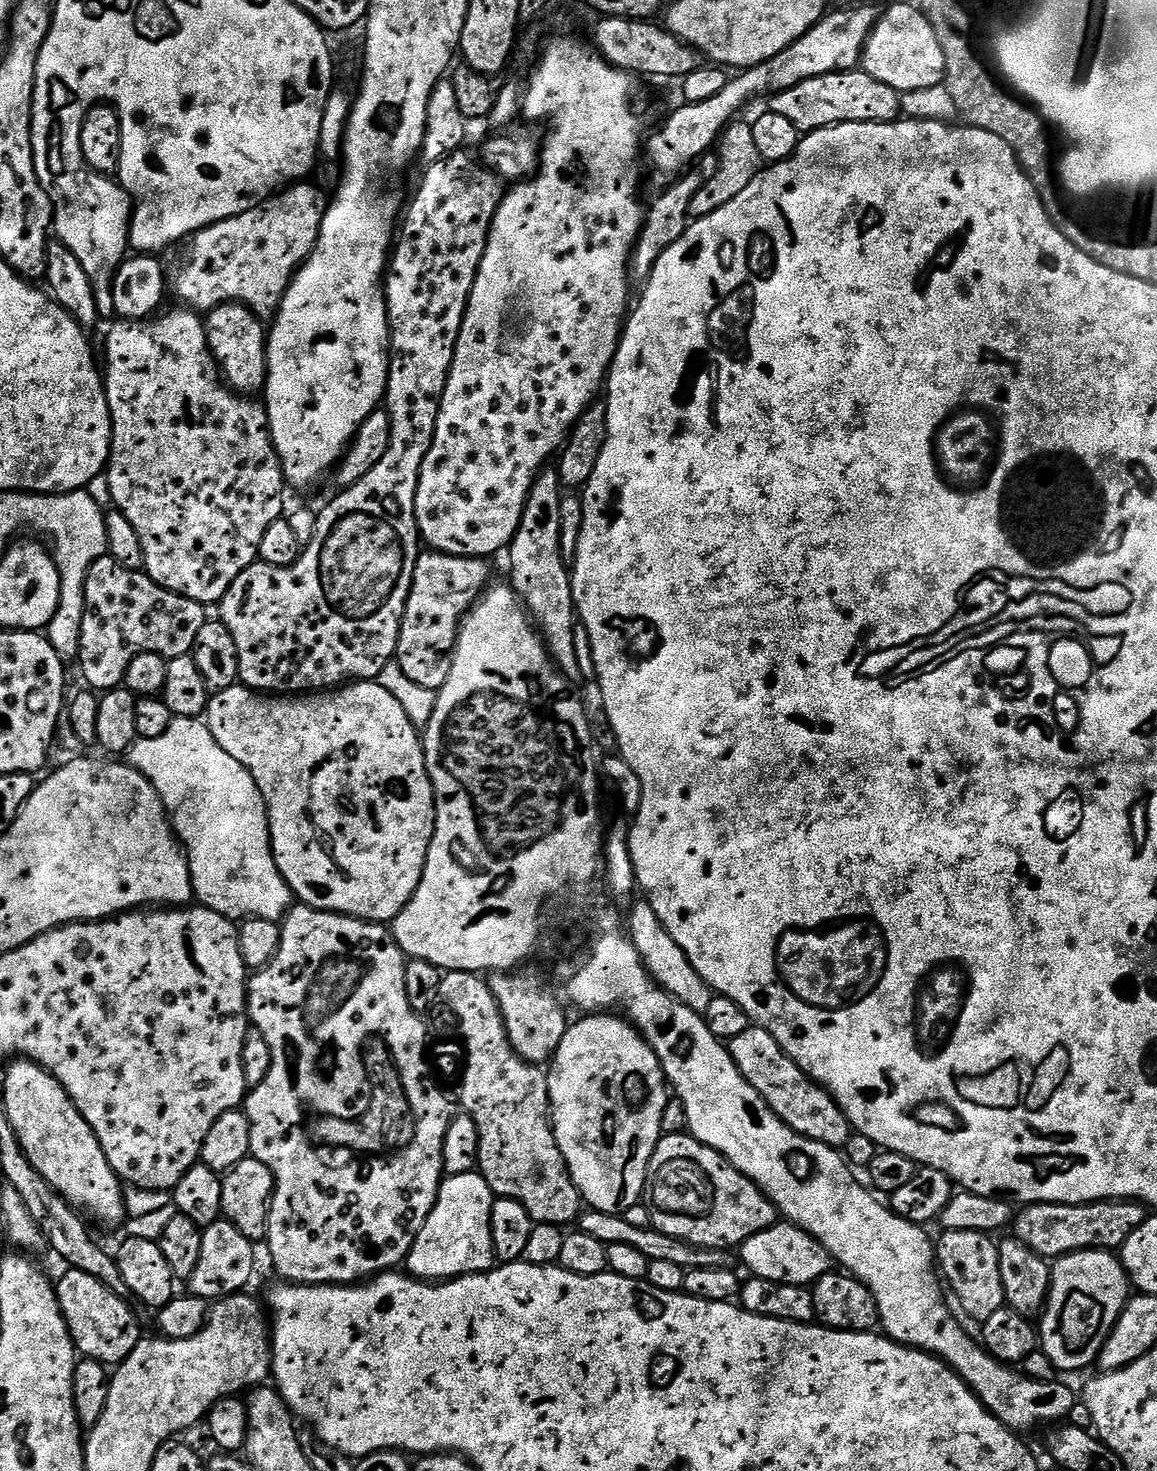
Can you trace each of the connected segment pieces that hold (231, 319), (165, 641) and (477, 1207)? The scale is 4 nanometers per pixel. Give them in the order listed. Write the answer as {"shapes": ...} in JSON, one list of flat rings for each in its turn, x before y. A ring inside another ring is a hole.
{"shapes":[[[223,304,210,309,203,317,203,322,208,339,208,349,212,351,224,383,237,394,259,393,268,380,268,332,265,321,255,316,245,304]],[[109,555,98,558,98,562,90,566,90,574,86,574,84,597,86,610,82,614,82,638,78,665,80,664,80,672,88,683,85,685,100,694,123,685,126,670,130,670,130,662,134,662,138,654,143,652,158,654,167,661,189,655,198,638,198,630,202,630,206,622,205,605,163,588,162,585,154,583,147,572,130,570]],[[479,1171,445,1175,440,1181,434,1210,430,1210,426,1226,418,1230,414,1246,408,1252,407,1271,418,1280,443,1282,476,1272,490,1272,497,1267,494,1234,490,1230,493,1199,492,1187]]]}

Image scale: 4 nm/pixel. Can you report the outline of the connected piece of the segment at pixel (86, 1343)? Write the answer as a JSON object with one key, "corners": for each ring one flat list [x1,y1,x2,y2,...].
{"corners":[[68,1268,61,1280,55,1281,62,1318,70,1330,77,1353,85,1360,96,1360,105,1366,118,1366,138,1347,142,1339,140,1324,125,1297,114,1294,98,1278]]}

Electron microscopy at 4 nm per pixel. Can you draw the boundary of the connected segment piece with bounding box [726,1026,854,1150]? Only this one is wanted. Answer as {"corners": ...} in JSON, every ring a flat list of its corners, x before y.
{"corners":[[750,1026,738,1034,738,1038,727,1041,728,1053,732,1056,734,1066,754,1086,754,1090,798,1134,802,1134,811,1140,820,1140,826,1146,837,1150,843,1149,849,1138,854,1135,851,1122,846,1114,838,1106,838,1102,825,1088,820,1087,815,1080,800,1069,795,1062,786,1055,782,1046,774,1042,774,1034,770,1034,765,1028]]}

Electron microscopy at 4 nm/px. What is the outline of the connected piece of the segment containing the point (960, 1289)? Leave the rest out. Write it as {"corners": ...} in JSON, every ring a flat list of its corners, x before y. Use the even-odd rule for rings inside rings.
{"corners":[[954,1230,953,1232,941,1231,934,1244,934,1260,938,1265,939,1275,943,1283,952,1287,956,1300,960,1303,959,1311,969,1316,976,1322,990,1318,998,1310,1006,1307,1004,1287,1002,1286,1002,1270,998,1270,998,1244,989,1233,975,1232,974,1230]]}

